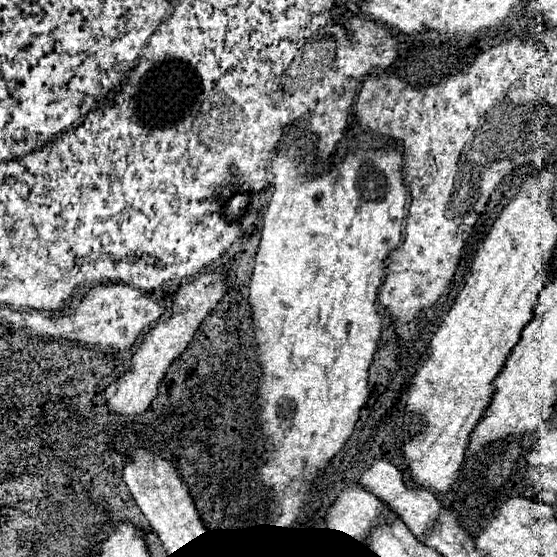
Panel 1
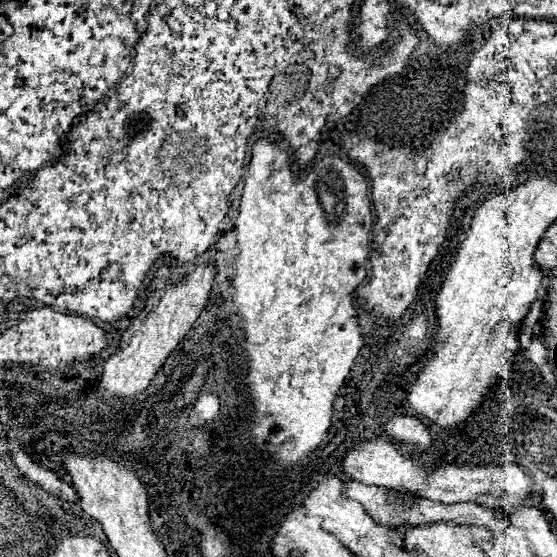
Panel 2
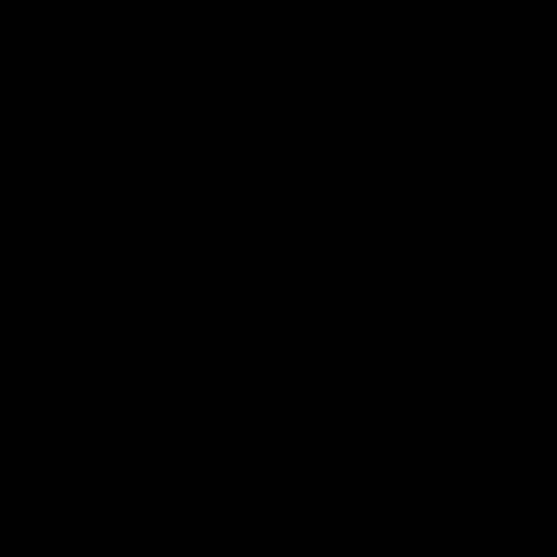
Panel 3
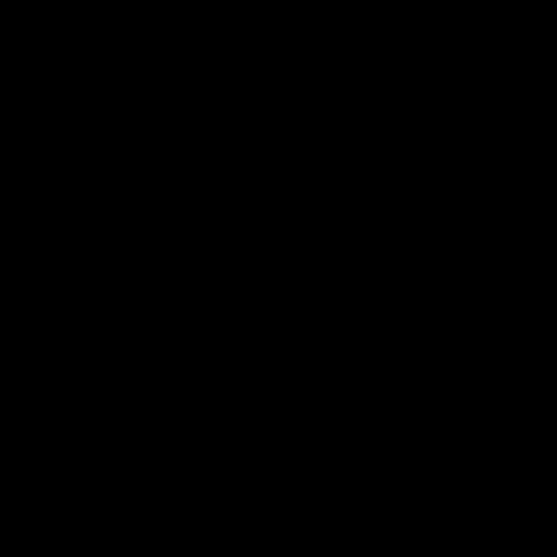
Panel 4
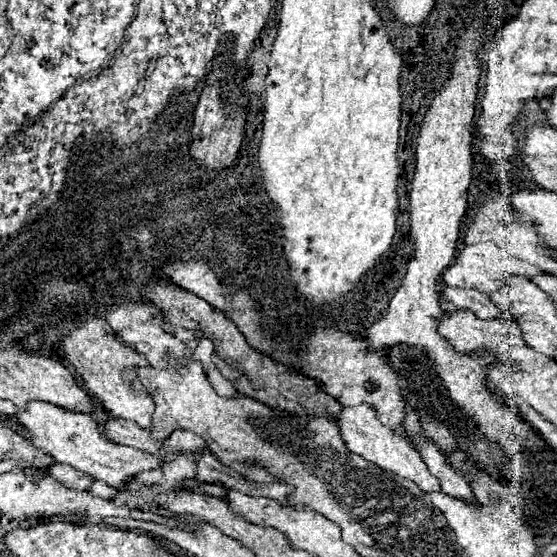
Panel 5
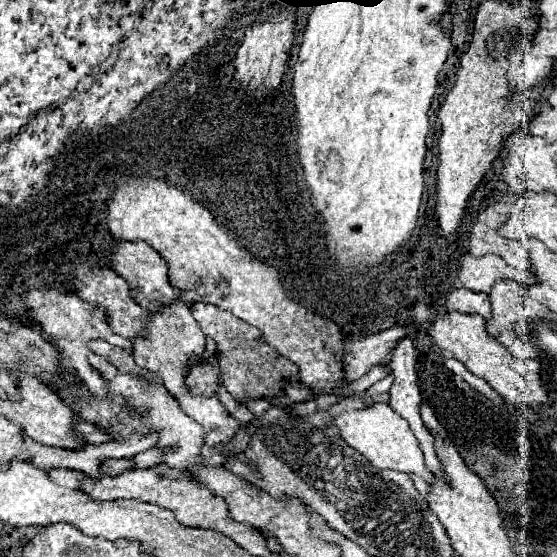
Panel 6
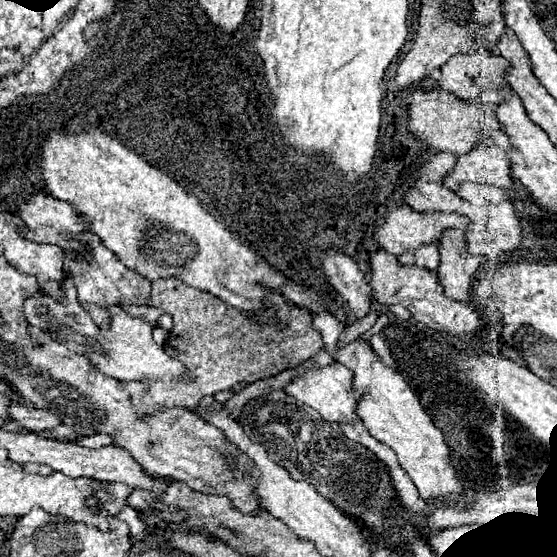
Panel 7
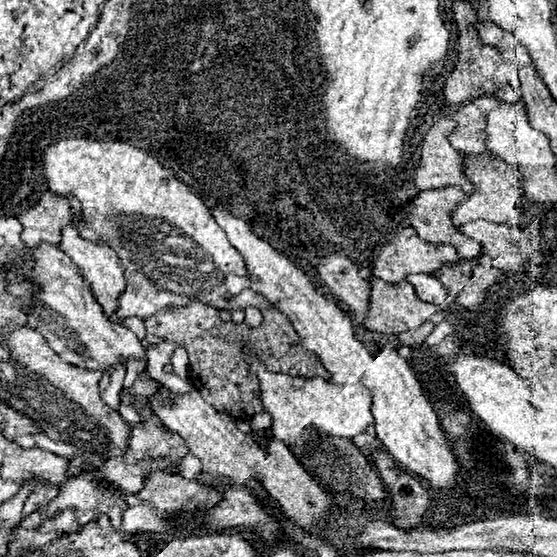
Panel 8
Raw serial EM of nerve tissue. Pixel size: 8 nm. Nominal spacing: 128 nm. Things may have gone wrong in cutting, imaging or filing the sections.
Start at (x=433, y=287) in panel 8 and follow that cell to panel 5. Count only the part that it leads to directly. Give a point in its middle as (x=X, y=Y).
(x=482, y=305)

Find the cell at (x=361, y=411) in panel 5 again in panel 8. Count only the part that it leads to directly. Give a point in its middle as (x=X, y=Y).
(x=307, y=411)

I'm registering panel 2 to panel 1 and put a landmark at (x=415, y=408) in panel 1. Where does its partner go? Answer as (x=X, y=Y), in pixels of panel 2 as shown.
(x=381, y=445)

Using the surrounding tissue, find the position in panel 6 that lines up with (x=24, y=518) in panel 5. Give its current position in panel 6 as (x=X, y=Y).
(x=32, y=517)

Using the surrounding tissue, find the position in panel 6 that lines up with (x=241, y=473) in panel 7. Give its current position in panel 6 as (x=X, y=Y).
(x=264, y=498)

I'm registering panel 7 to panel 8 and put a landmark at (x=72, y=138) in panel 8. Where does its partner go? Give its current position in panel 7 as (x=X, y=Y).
(x=39, y=115)

